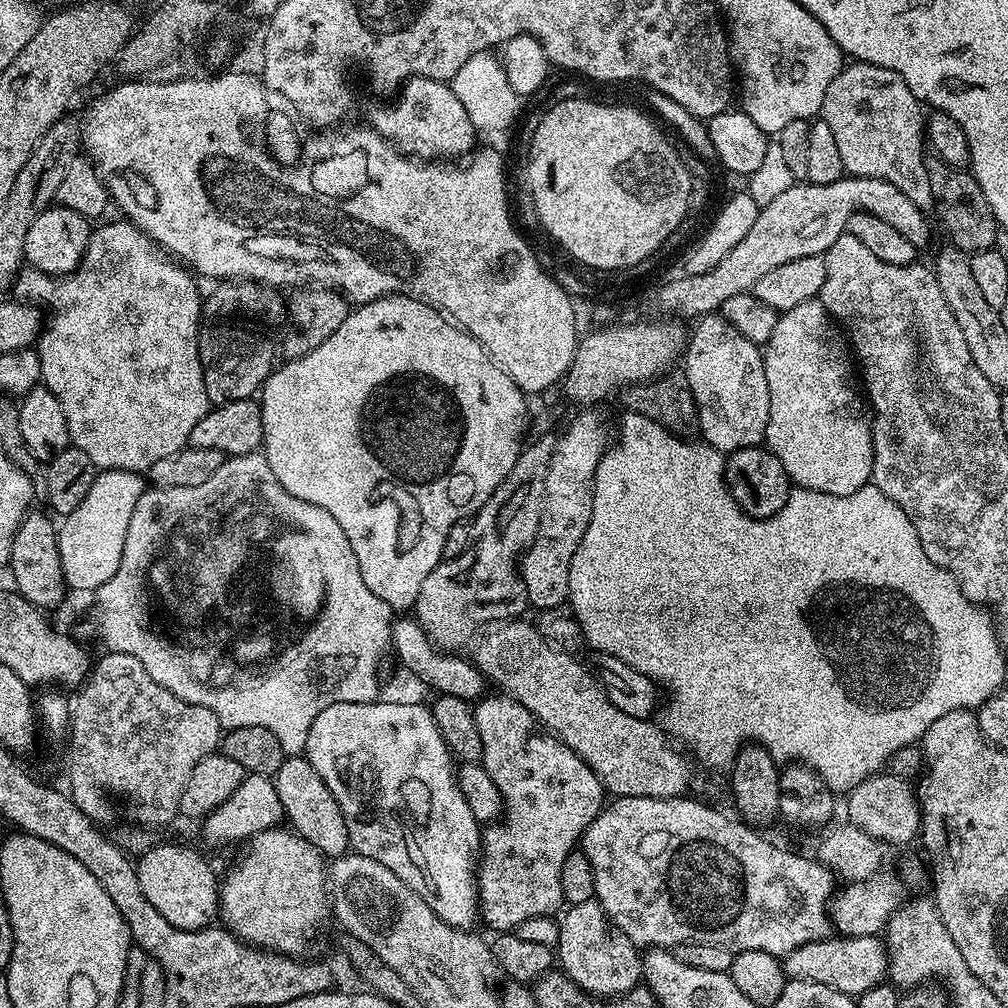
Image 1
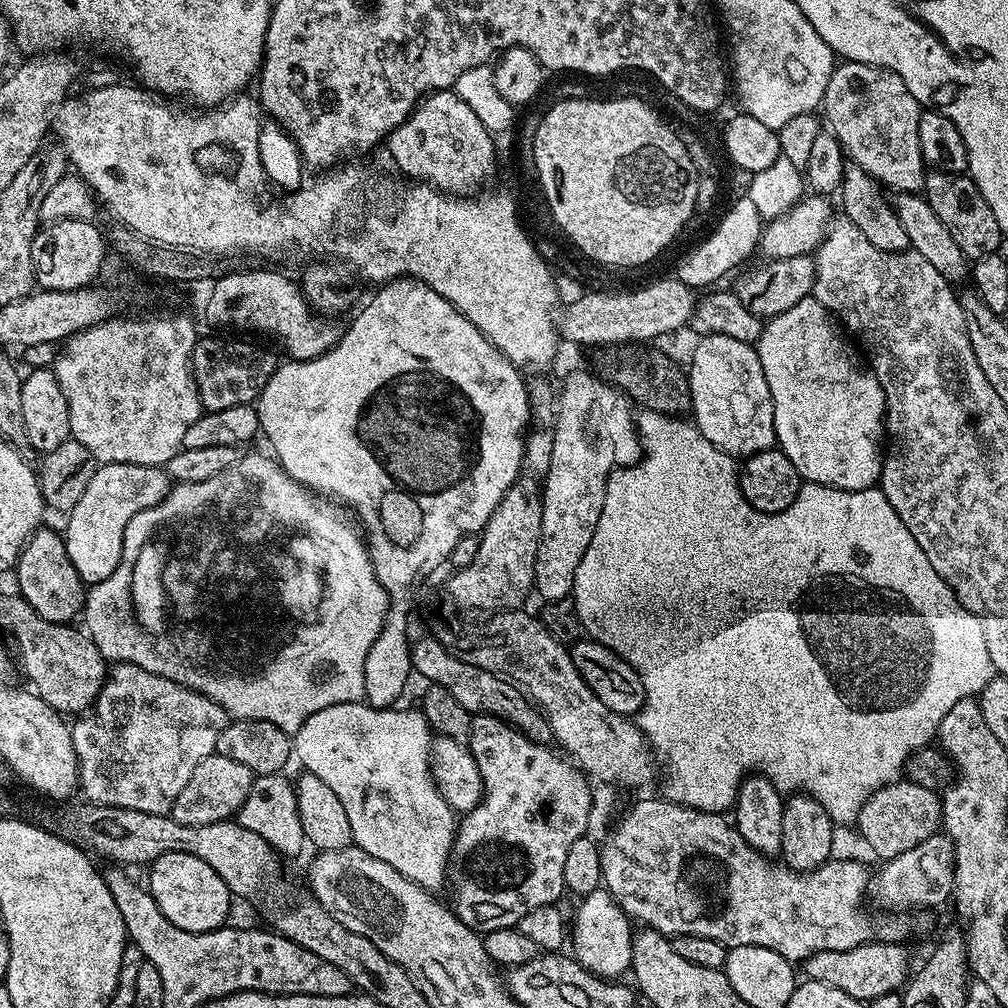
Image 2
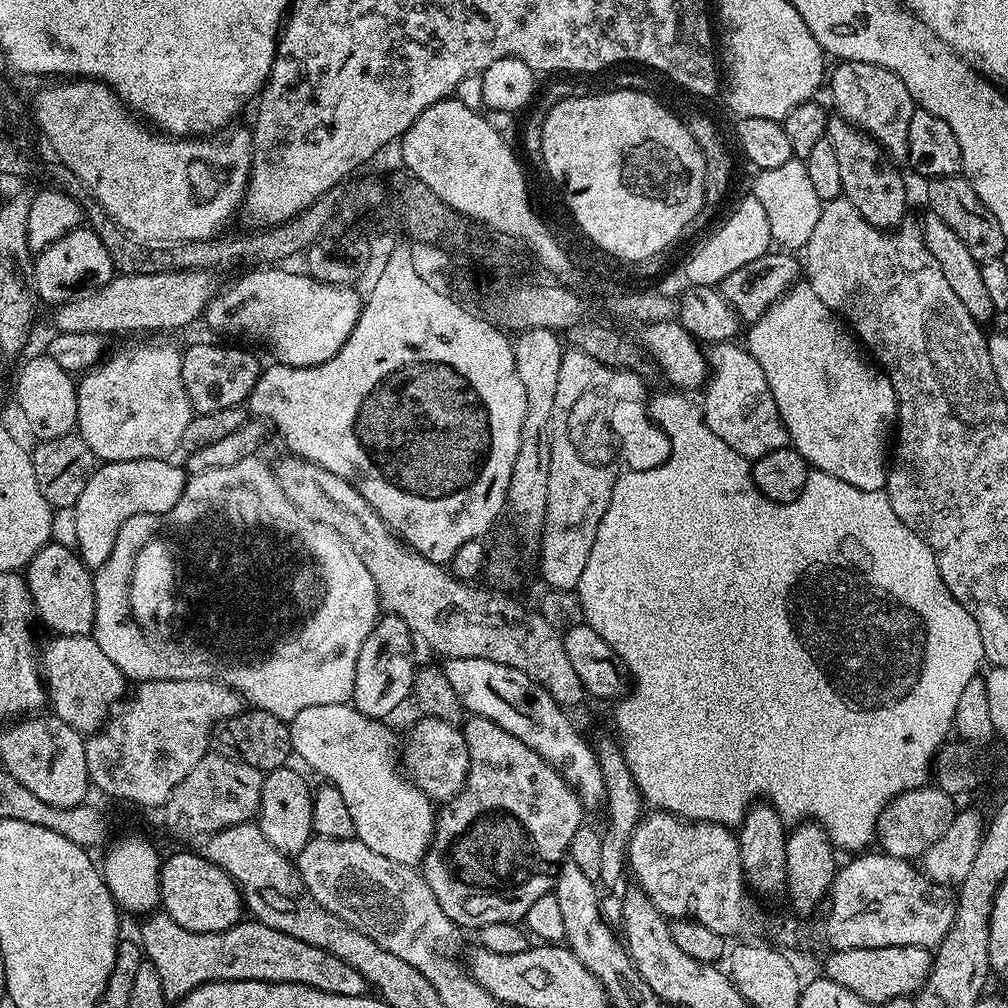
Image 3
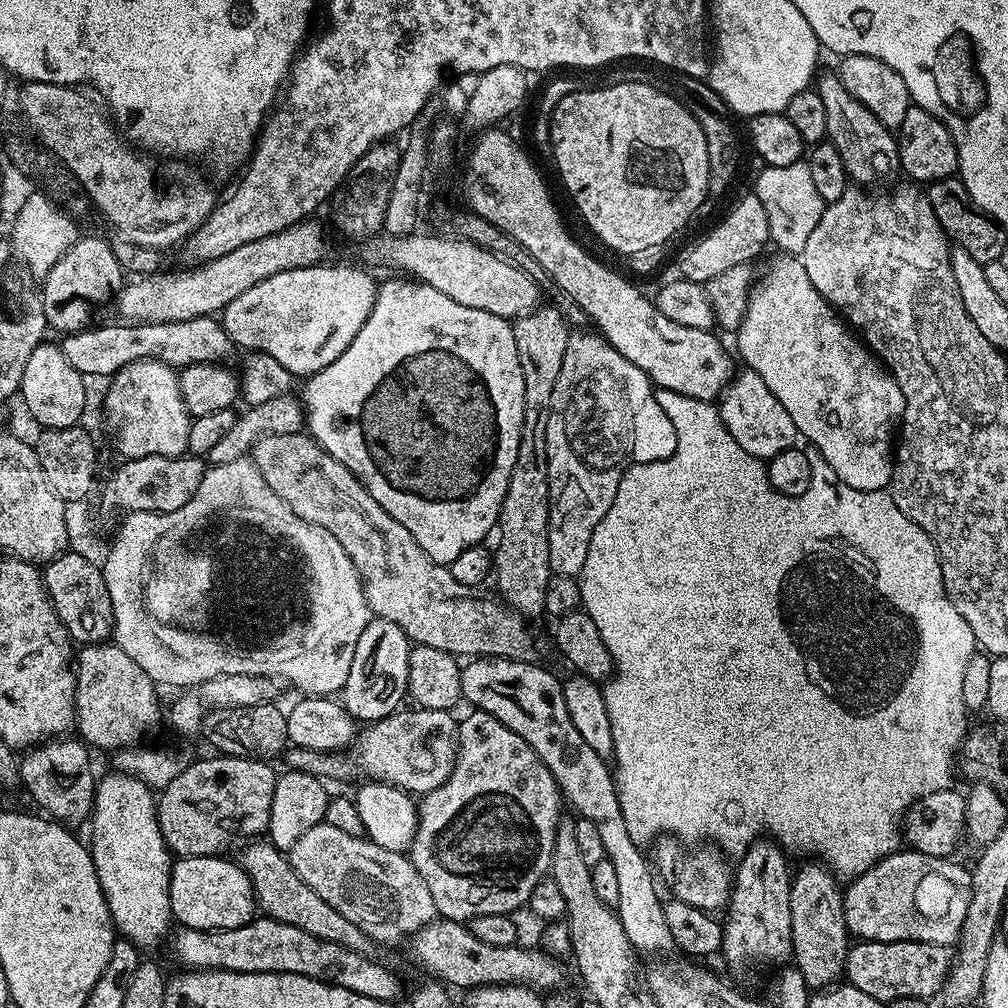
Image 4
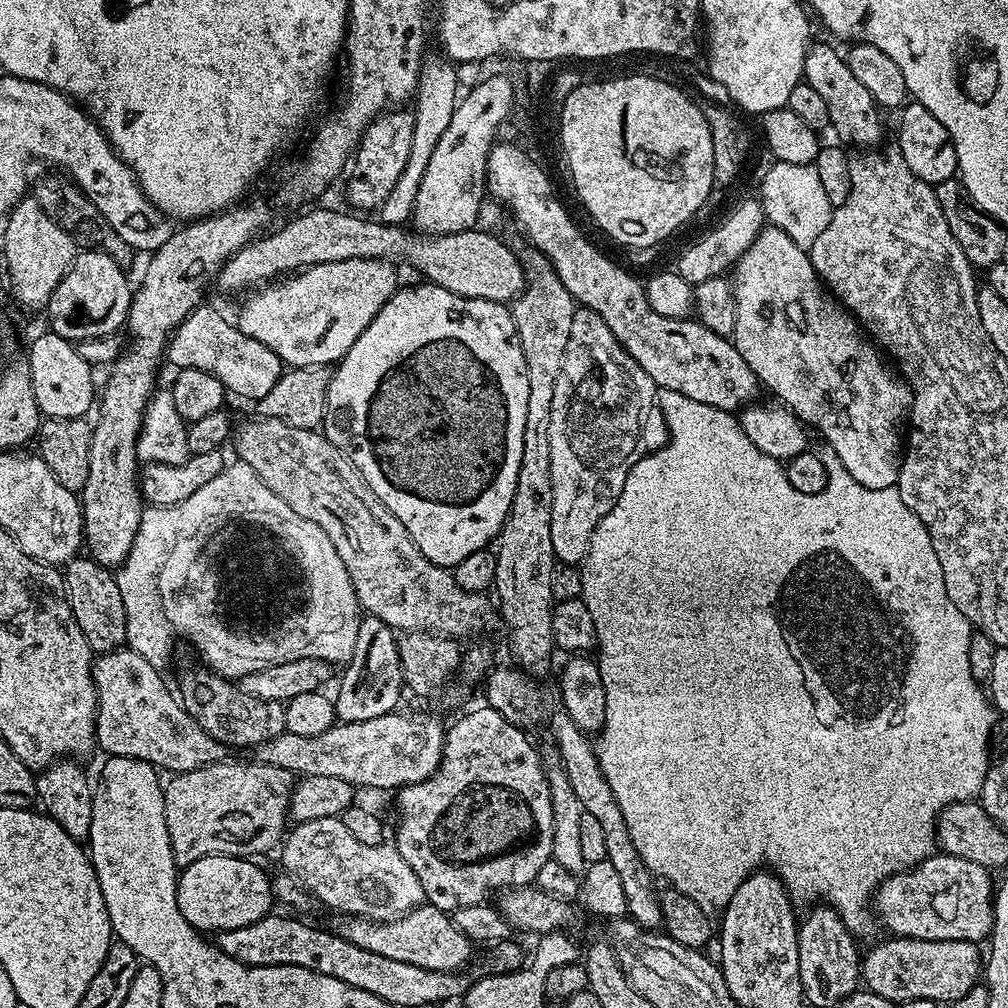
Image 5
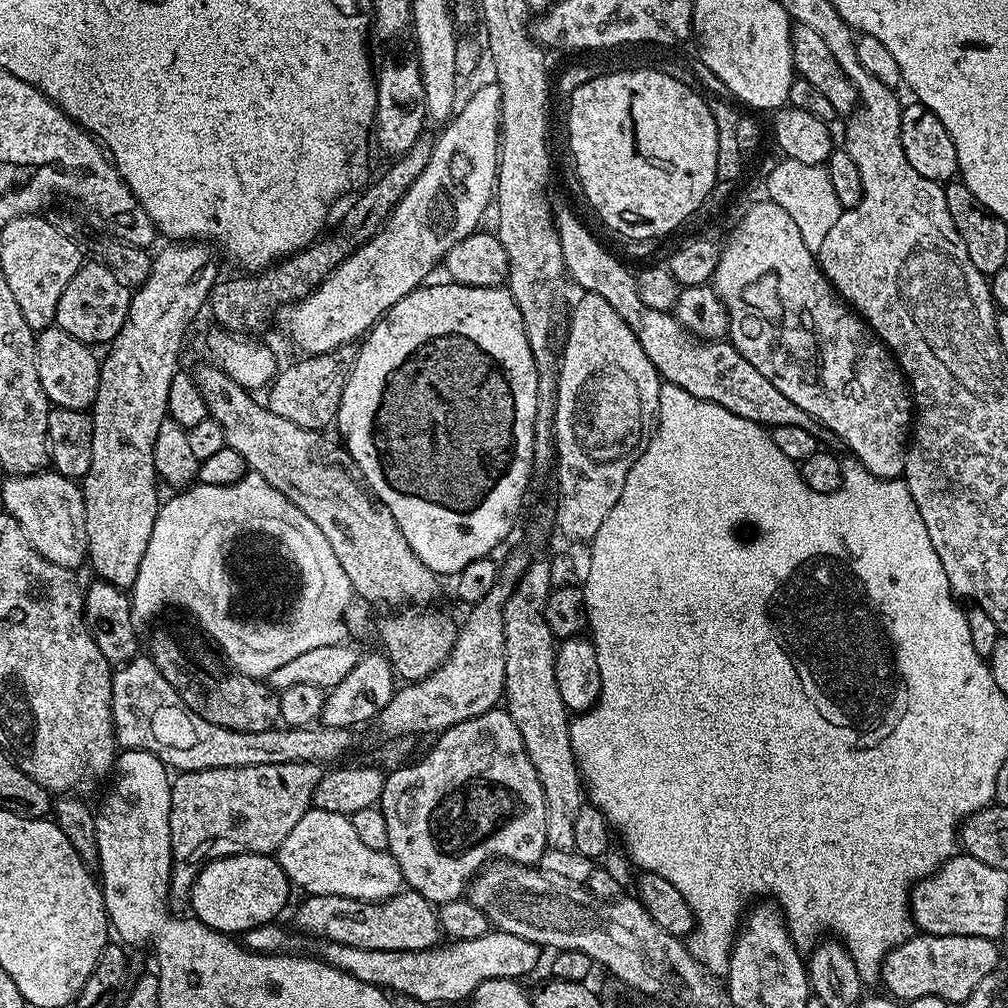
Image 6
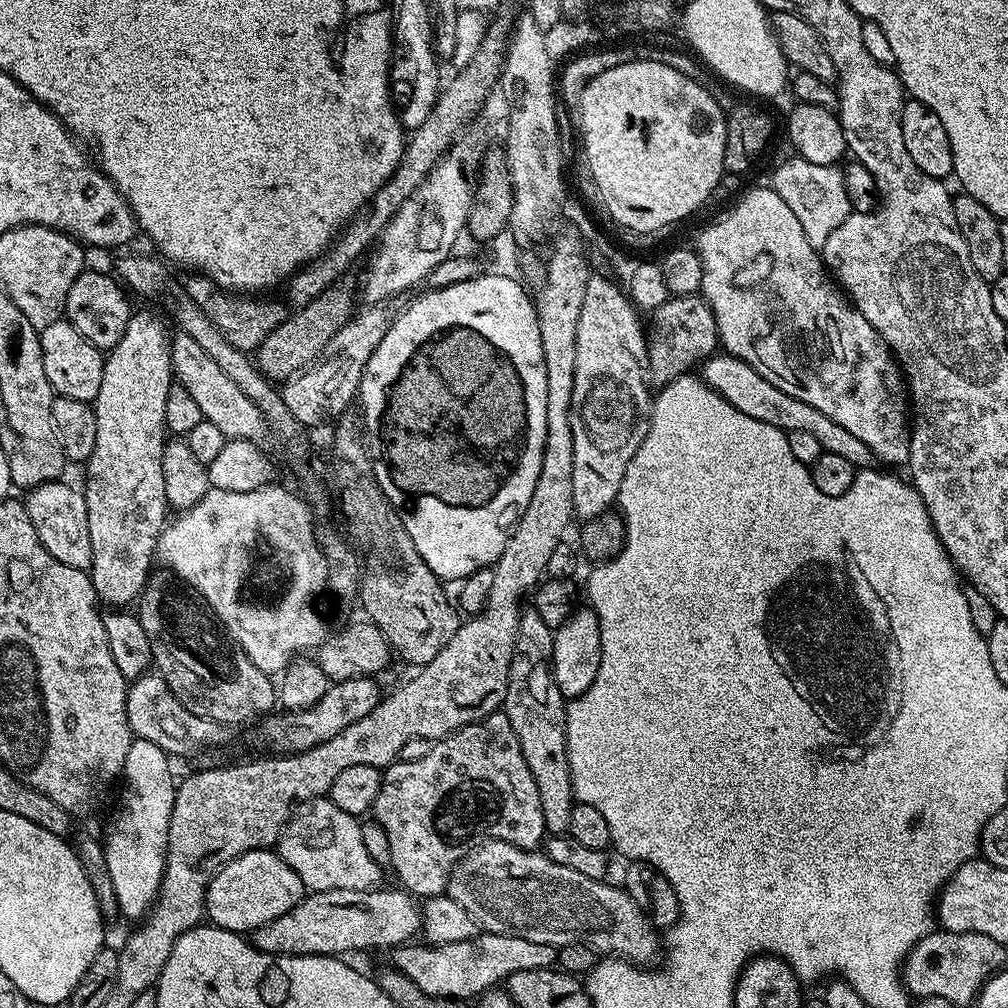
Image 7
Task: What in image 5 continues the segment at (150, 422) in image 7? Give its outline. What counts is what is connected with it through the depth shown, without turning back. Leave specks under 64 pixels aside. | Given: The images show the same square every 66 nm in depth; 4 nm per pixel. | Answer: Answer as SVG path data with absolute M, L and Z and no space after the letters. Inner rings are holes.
M241 202L226 212L221 212L215 216L205 217L203 220L196 220L185 223L183 226L177 227L173 231L170 238L166 238L166 242L162 242L162 246L158 246L155 252L147 257L148 269L144 272L144 277L140 280L140 285L135 285L132 294L132 305L128 311L128 323L126 325L126 333L128 332L129 340L126 340L127 348L121 351L120 355L112 361L110 371L112 373L108 376L108 385L103 385L102 391L98 396L98 412L100 408L100 417L94 420L92 424L92 441L90 442L90 474L86 474L86 486L82 493L82 507L84 509L84 544L86 545L86 552L93 560L97 560L102 566L111 568L113 570L119 569L120 565L124 563L124 559L130 554L130 546L134 546L134 538L138 534L138 526L142 522L142 514L146 507L146 501L141 496L140 482L138 479L138 457L136 454L136 443L140 437L140 427L144 424L144 412L148 409L148 401L152 399L154 393L157 391L156 385L156 367L159 366L160 360L162 364L162 357L165 355L169 335L173 332L185 318L191 314L195 308L201 307L204 296L204 291L209 287L213 287L216 276L222 270L222 266L235 252L245 248L247 244L251 244L253 240L257 239L265 231L264 228L268 224L268 212L260 204L248 204L249 202Z

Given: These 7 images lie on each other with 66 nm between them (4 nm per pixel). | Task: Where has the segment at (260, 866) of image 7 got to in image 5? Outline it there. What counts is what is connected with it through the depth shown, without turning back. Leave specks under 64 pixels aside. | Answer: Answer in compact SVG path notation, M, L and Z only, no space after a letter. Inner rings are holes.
M203 856L193 864L183 865L176 882L176 897L178 910L182 910L182 918L190 922L201 934L219 934L226 930L238 930L242 926L250 926L273 911L274 884L262 869L256 865L257 861L243 856Z

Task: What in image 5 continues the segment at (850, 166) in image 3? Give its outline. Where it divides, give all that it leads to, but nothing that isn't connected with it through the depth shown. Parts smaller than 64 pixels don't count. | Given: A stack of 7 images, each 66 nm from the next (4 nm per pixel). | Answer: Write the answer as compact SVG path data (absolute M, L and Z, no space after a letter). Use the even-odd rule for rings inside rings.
M813 43L804 59L803 79L814 86L814 90L826 101L830 109L831 131L836 131L845 140L845 145L853 144L860 148L856 150L868 150L881 143L879 140L884 136L884 126L880 122L881 109L874 102L870 90L854 78L847 59L841 53L839 56L828 44Z

